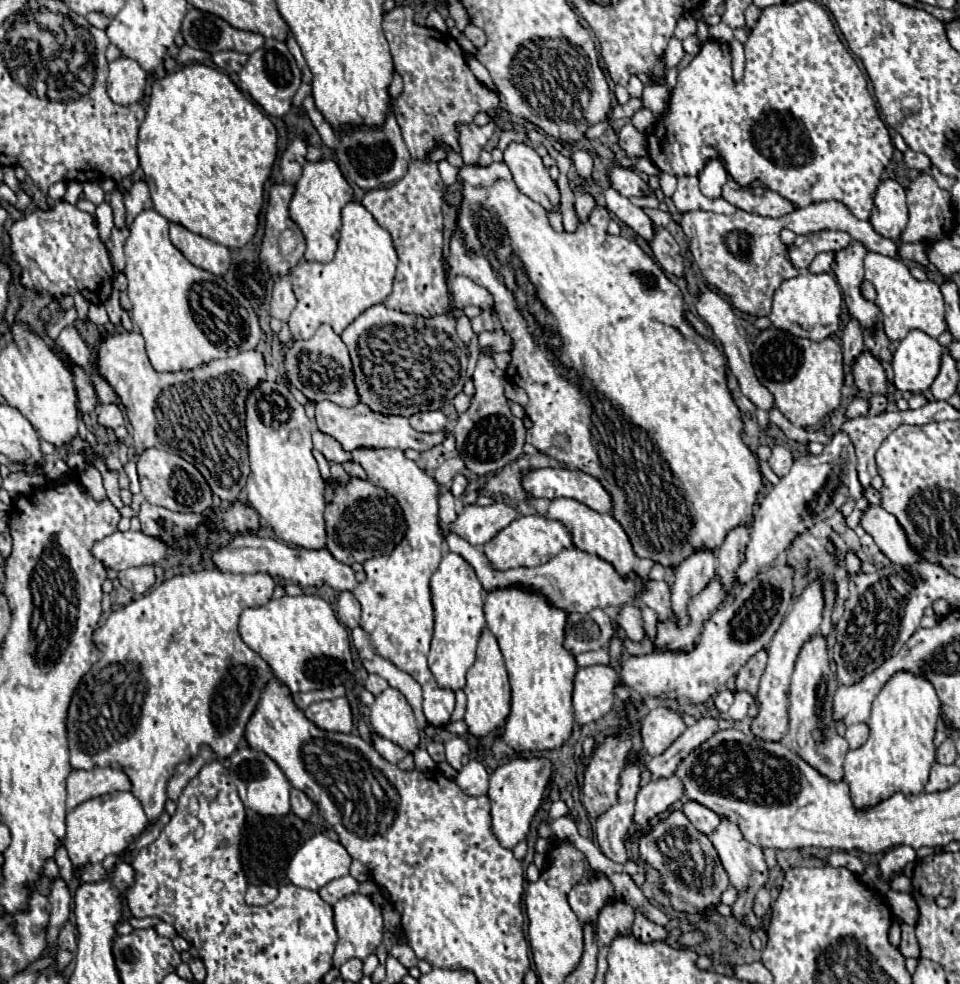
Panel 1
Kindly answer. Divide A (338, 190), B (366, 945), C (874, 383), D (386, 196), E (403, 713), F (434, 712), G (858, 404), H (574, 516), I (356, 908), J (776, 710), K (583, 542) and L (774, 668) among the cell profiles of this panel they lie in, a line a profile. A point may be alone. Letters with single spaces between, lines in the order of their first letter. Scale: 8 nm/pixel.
A
B I
C
D
E
F
G
H K
J L

